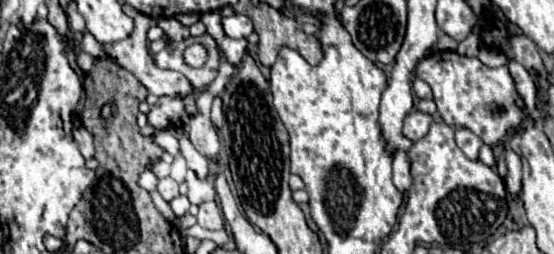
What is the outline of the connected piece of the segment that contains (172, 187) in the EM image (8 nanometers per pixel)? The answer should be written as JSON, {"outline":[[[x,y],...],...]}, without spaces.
{"outline":[[[170,176],[168,178],[162,178],[160,184],[158,184],[158,192],[162,194],[164,200],[174,200],[176,196],[180,196],[180,190],[178,190],[178,182],[174,182]]]}

